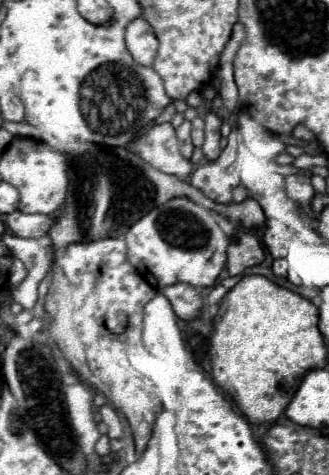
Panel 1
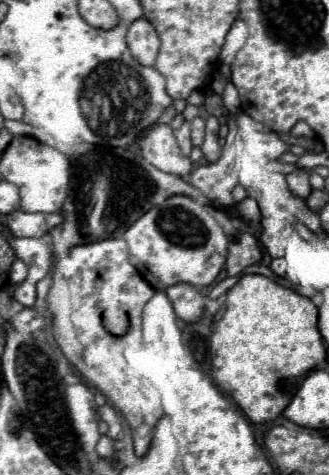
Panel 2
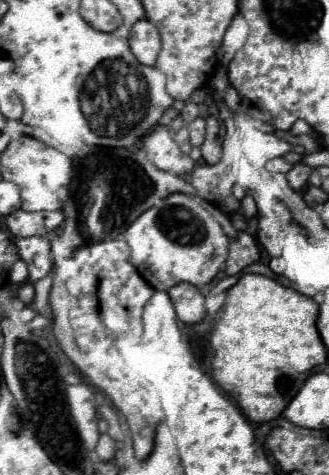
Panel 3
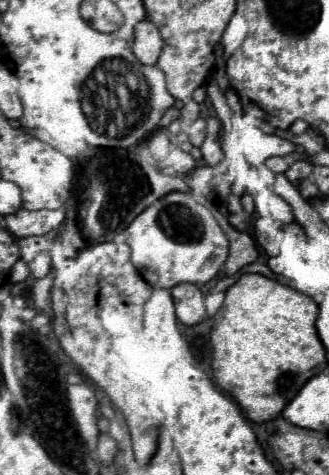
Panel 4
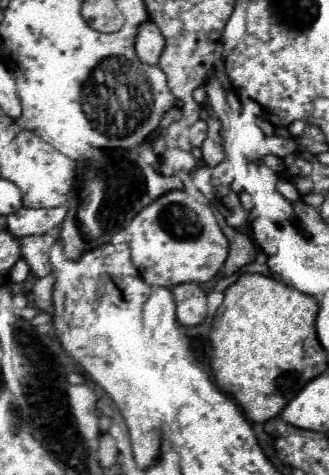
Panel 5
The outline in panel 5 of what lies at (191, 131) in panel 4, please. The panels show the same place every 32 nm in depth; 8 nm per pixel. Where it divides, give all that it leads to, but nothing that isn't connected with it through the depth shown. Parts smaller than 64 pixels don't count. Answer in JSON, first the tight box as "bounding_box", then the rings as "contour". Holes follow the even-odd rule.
{"bounding_box":[188,120,206,146],"contour":[[[196,120],[190,128],[188,128],[188,138],[192,142],[192,146],[202,146],[204,138],[206,138],[206,122],[204,120]]]}

